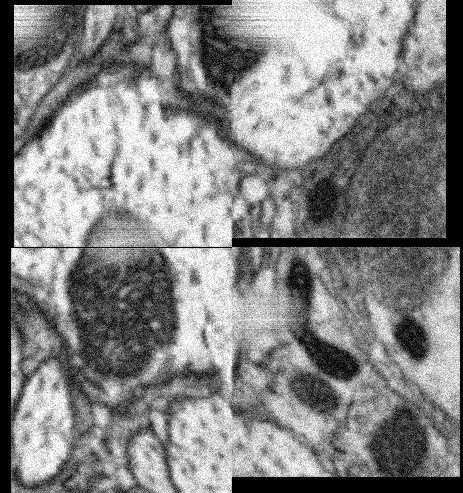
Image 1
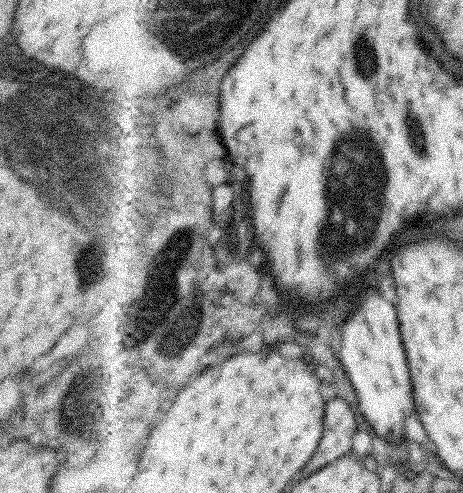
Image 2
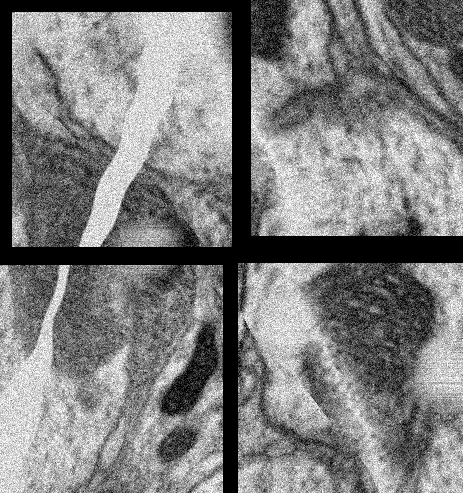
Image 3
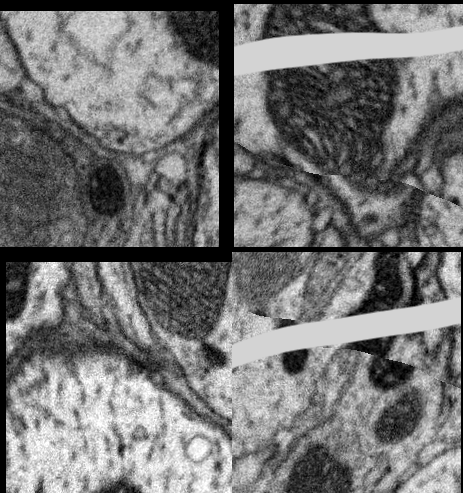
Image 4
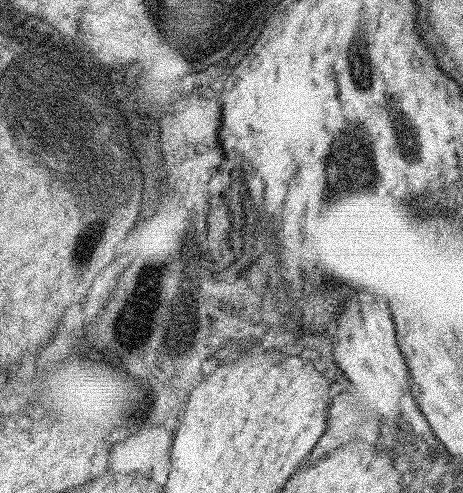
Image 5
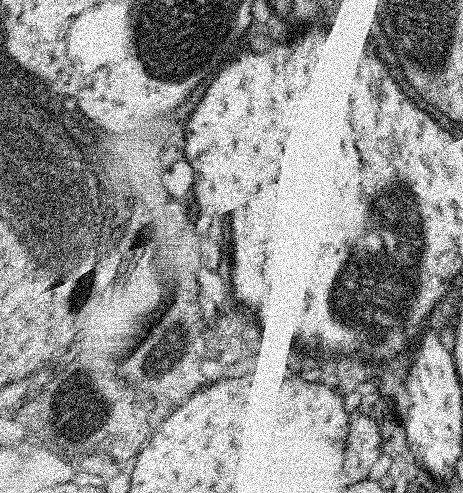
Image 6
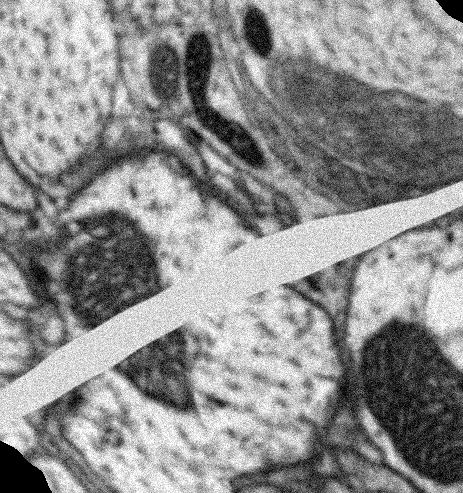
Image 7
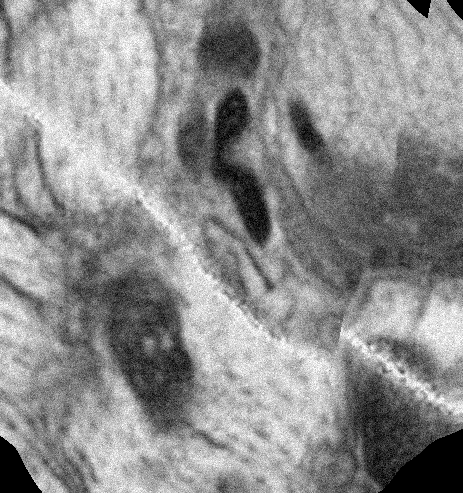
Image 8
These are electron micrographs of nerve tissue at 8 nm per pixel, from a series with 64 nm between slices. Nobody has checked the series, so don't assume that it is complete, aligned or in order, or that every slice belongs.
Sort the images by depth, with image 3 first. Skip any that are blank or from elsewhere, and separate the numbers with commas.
3, 4, 1, 7, 6, 8, 2, 5

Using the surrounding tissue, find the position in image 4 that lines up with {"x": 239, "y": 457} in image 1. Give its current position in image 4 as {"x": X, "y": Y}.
{"x": 242, "y": 215}

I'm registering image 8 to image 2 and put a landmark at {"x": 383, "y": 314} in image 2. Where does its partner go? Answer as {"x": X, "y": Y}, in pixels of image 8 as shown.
{"x": 63, "y": 304}

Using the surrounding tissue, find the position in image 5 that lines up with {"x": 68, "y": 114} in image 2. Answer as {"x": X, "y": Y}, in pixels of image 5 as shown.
{"x": 67, "y": 91}

